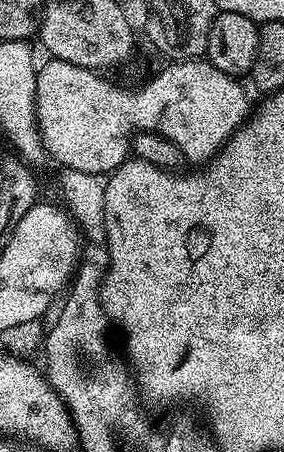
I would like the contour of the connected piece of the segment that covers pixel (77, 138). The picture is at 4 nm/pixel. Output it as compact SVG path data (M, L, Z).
M53 59L47 62L46 66L38 69L36 79L38 129L42 133L42 142L46 144L47 154L55 157L66 169L109 175L131 156L132 142L140 133L157 133L159 137L176 143L187 162L209 163L218 156L233 133L246 124L252 112L252 101L250 105L242 90L243 82L228 76L205 59L166 63L151 81L144 82L139 89L113 85L102 78L105 76L101 72L76 67L76 63Z

